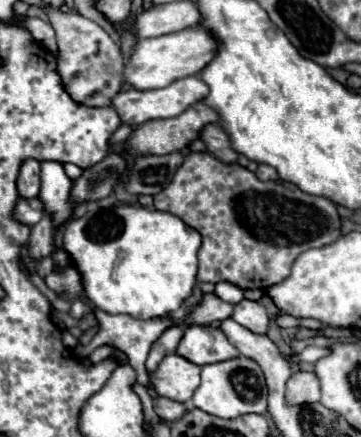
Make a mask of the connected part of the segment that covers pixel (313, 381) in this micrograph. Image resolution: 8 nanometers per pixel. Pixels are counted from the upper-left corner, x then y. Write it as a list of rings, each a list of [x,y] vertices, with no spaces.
[[[301,370],[289,378],[287,390],[285,390],[285,402],[289,406],[313,404],[313,402],[319,402],[319,398],[321,398],[321,390],[319,390],[317,376],[313,372]]]

